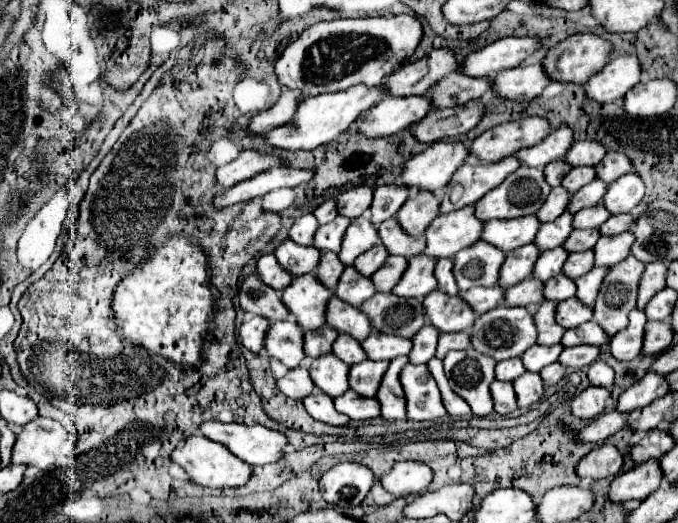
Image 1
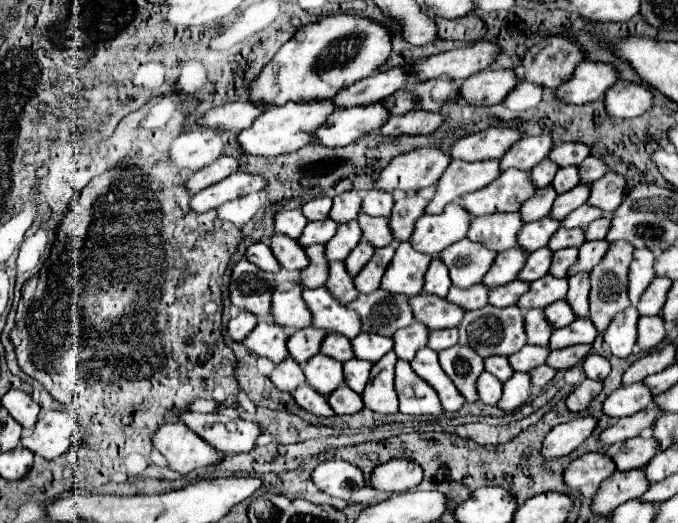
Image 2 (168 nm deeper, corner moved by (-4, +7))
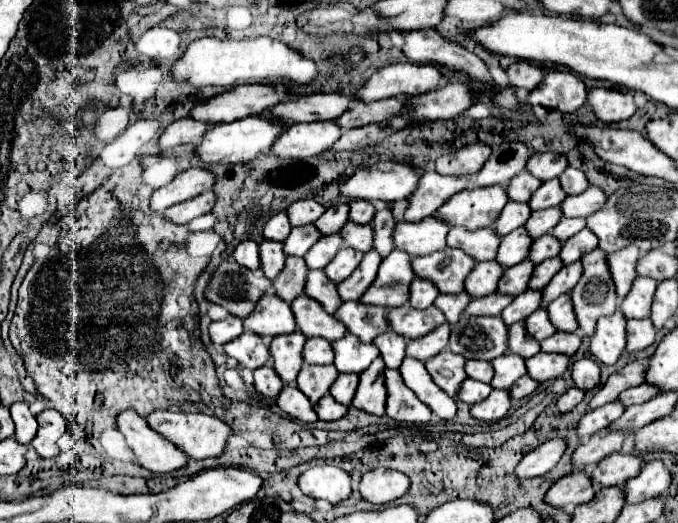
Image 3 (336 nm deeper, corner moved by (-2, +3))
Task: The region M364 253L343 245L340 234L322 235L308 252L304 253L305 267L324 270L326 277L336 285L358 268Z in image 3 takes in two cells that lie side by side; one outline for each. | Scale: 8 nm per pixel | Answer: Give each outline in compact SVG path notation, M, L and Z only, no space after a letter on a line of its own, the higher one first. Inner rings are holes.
M339 233L322 235L308 252L304 253L305 267L309 270L326 268L340 247L343 247L343 240Z
M346 245L340 247L332 261L323 268L326 277L332 280L336 285L345 280L358 268L364 257L364 253L356 251L355 248L349 248Z

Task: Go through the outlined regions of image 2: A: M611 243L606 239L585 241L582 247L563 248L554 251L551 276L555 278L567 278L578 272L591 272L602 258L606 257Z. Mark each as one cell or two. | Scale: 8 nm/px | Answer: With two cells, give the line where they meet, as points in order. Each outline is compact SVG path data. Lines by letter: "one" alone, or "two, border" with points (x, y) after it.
A: two, border (579, 248), (577, 259), (568, 270), (569, 275)

